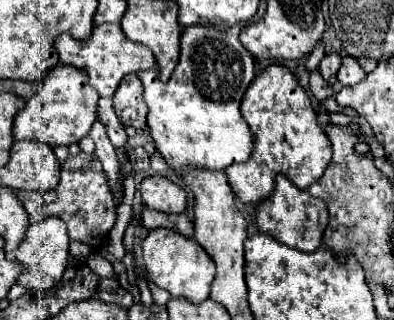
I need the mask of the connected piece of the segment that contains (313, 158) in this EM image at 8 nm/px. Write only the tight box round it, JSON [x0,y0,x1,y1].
[225,65,331,205]

